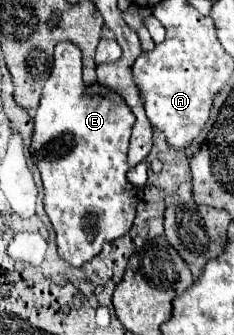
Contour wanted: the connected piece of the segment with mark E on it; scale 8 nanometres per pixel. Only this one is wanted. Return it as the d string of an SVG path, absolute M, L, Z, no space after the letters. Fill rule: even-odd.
M65 40L59 42L53 56L53 70L43 86L41 104L35 114L35 134L31 152L37 158L37 166L41 170L43 188L45 188L45 210L53 222L57 232L57 248L59 256L67 260L71 266L83 266L93 256L97 256L105 242L117 240L125 236L135 218L135 198L129 190L129 182L125 178L127 166L127 150L131 128L135 124L135 114L129 104L121 96L119 90L113 90L103 84L85 84L83 82L83 64L81 50L77 44Z

